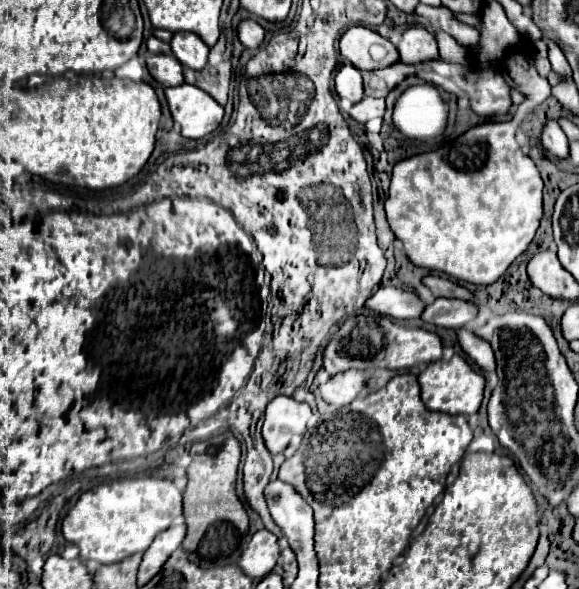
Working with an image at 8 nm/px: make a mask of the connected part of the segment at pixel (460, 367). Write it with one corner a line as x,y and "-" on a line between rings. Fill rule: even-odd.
452,356
450,360
436,360
426,366
426,370
418,376
418,384
422,390
422,402
428,410
446,412
446,414
464,414
470,416
478,412
484,394
484,376
474,372
472,366
462,356

